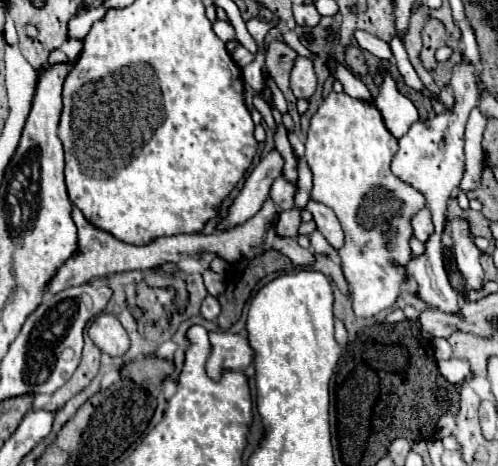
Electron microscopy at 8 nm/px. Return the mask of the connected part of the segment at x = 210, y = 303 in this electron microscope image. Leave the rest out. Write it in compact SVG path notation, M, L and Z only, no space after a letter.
M208 295L208 297L202 301L200 313L202 313L202 317L204 317L204 319L214 321L214 319L218 317L218 313L220 313L220 303L218 303L218 299L216 299L216 297L212 297L212 295Z

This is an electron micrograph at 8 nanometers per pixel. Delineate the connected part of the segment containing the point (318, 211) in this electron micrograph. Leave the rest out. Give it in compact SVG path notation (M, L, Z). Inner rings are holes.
M308 199L306 209L312 213L314 223L316 223L318 231L324 235L324 239L326 239L334 249L340 249L340 247L344 245L344 233L342 233L340 221L338 221L338 217L332 213L332 209L328 209L326 205L322 205L322 203L314 201L314 199Z

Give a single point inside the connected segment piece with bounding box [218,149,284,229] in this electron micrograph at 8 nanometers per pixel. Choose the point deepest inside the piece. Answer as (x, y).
(257, 186)

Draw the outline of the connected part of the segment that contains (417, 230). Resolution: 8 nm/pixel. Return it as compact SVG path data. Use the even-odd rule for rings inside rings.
M424 207L420 209L414 217L412 217L412 231L414 231L414 237L420 239L422 243L428 239L428 235L432 233L432 219L430 219L430 211Z

